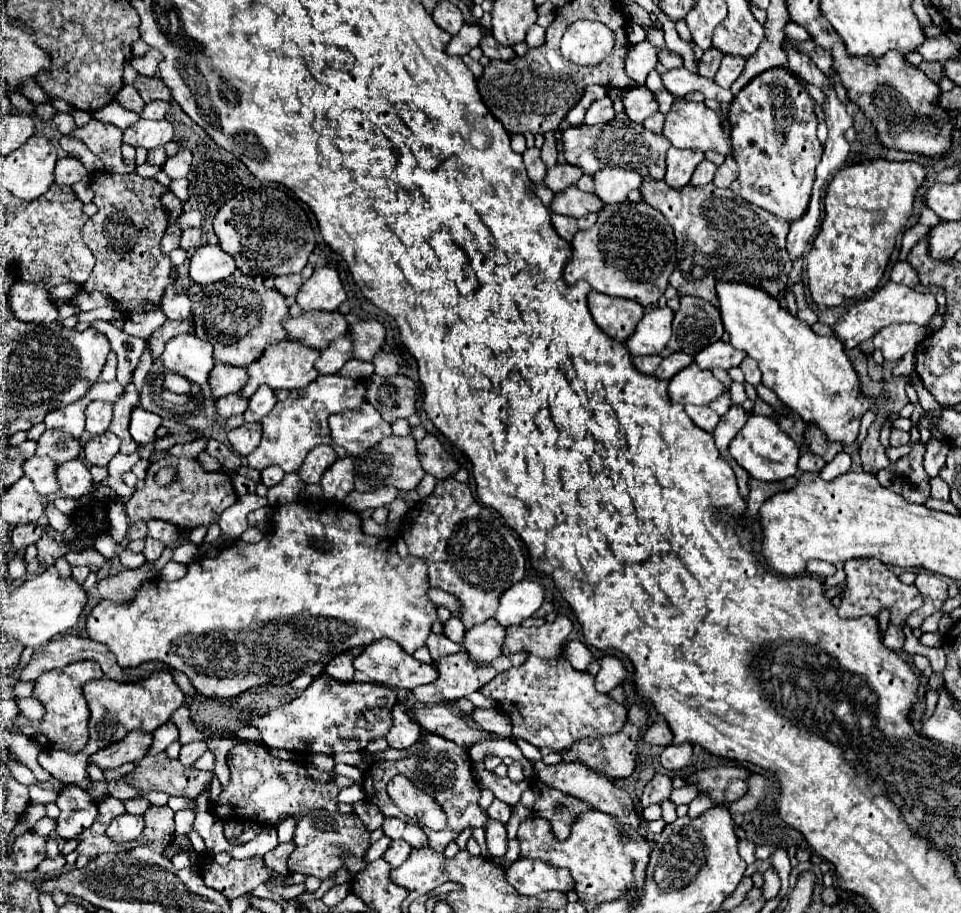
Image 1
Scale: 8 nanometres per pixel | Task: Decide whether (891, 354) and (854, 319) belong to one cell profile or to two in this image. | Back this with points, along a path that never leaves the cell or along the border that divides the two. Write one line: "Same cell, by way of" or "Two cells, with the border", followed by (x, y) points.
Two cells, with the border (872, 338), (879, 330), (885, 329), (890, 325), (896, 325), (896, 323), (914, 323), (914, 325), (922, 326), (922, 329), (925, 330)

